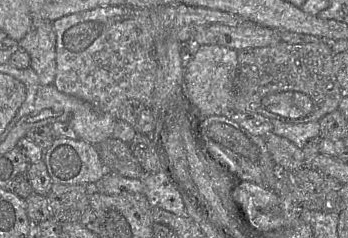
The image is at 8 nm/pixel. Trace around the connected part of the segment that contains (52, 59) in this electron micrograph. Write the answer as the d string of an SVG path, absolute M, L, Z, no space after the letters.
M33 20L26 36L19 41L19 46L31 57L31 68L37 73L41 86L52 85L56 77L56 33L53 23L48 20Z

